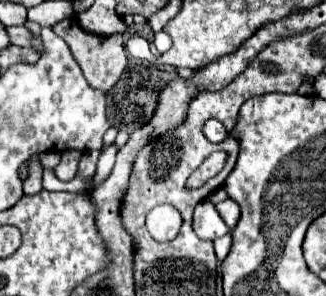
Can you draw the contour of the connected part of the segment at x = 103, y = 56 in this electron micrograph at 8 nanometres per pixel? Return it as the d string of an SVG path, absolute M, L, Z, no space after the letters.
M75 18L59 22L57 26L53 26L53 30L67 42L67 46L69 46L75 62L83 70L85 80L93 88L107 92L107 90L111 90L119 82L119 78L121 78L121 74L123 74L123 70L127 66L127 54L125 54L125 46L123 46L123 36L121 34L109 36L109 38L101 38L101 36L89 34L89 32L85 32L79 26L79 22L75 22Z

